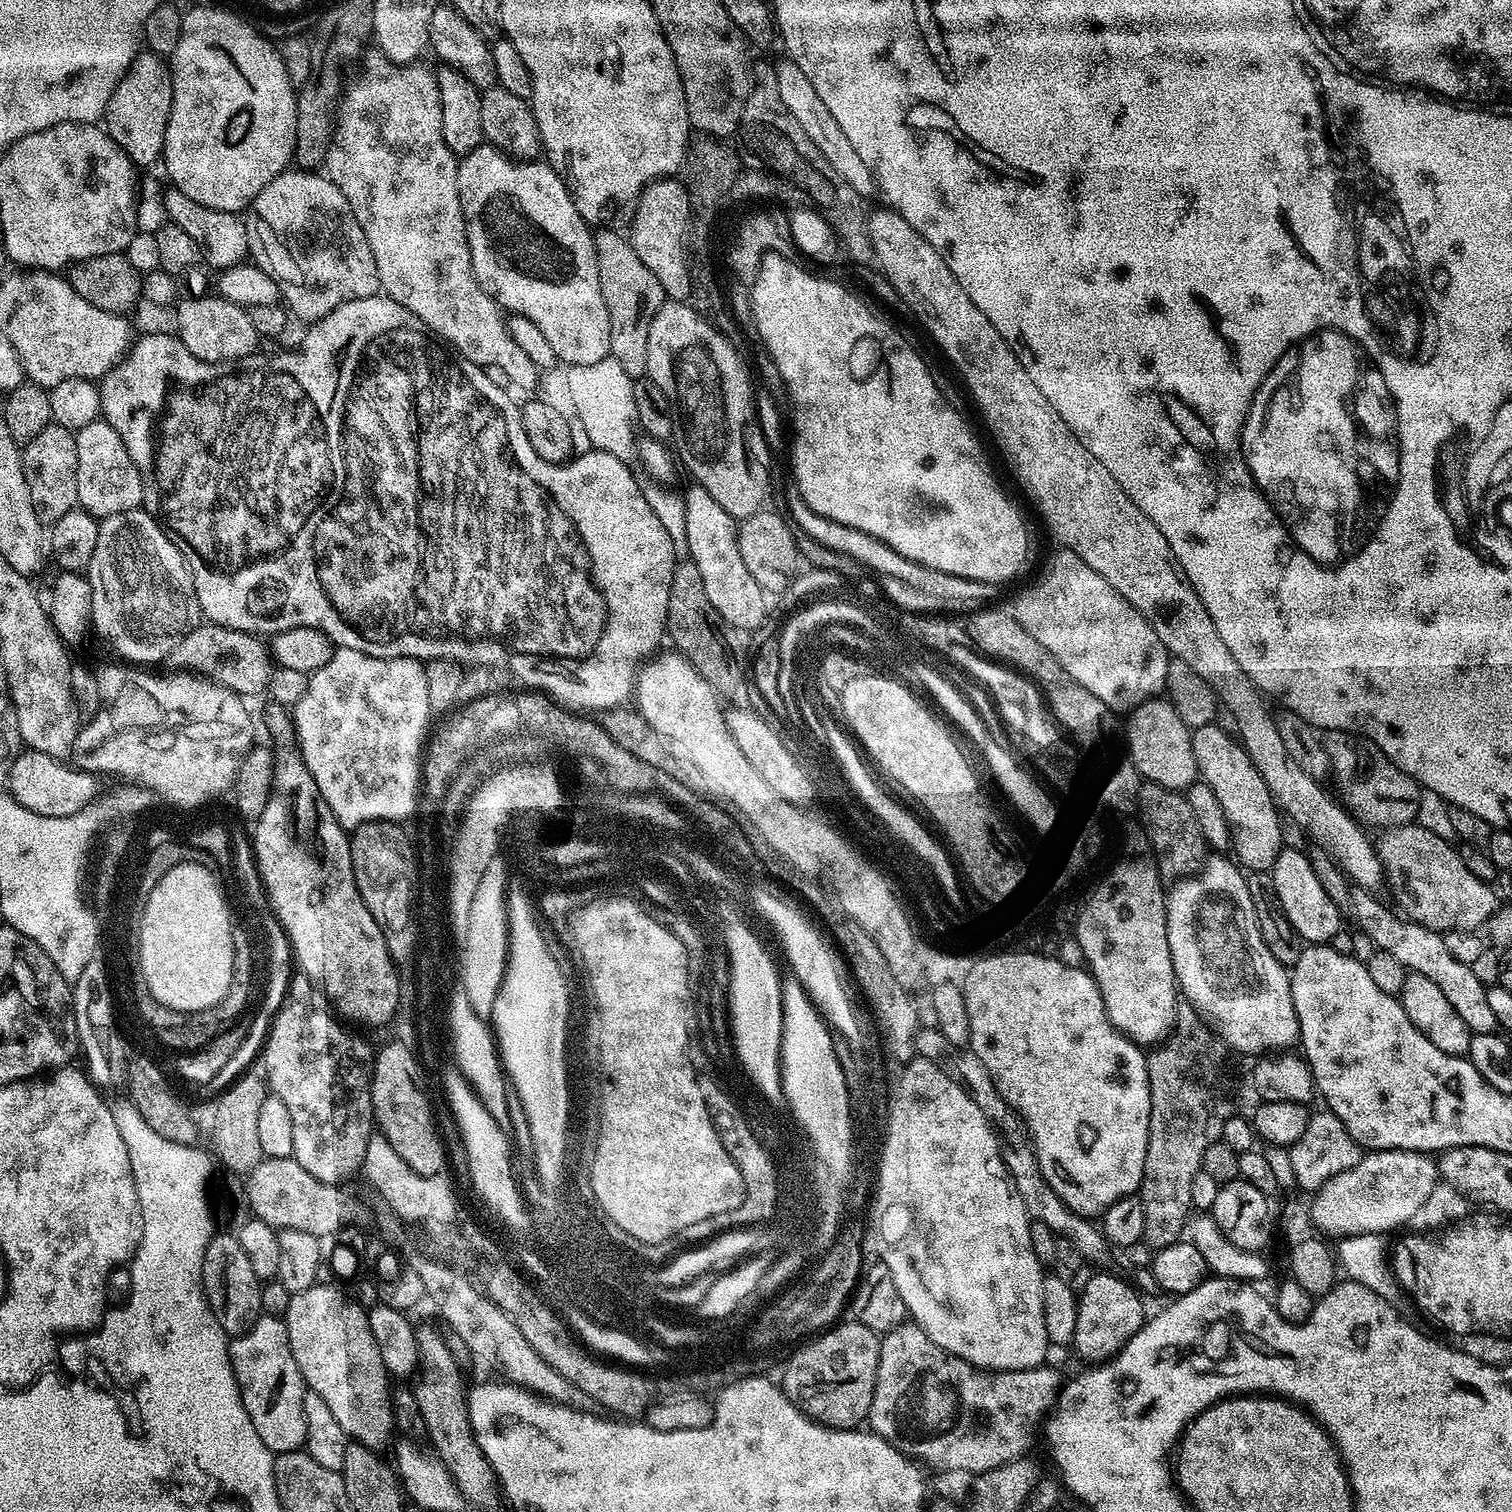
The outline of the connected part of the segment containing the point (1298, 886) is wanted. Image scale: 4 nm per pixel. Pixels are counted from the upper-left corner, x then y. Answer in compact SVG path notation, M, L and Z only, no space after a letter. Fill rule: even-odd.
M1281 848L1270 875L1274 890L1278 890L1278 902L1301 941L1309 945L1328 944L1333 934L1341 931L1342 913L1334 906L1334 902L1330 902L1326 890L1322 890L1322 882L1318 882L1318 874L1314 874L1314 866L1303 851Z

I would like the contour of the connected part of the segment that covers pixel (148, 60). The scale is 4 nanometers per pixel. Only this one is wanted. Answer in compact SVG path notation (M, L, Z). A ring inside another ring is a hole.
M142 50L118 82L102 117L108 136L122 149L133 165L152 164L164 155L166 126L172 105L172 70L169 61L157 52Z

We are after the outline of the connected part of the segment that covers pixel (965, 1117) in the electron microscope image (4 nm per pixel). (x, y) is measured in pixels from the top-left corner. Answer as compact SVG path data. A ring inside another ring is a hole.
M926 1063L912 1064L903 1075L902 1082L897 1083L897 1090L894 1093L894 1124L900 1124L896 1127L896 1136L892 1136L892 1144L888 1144L888 1156L884 1156L884 1188L880 1188L880 1201L878 1208L880 1217L884 1219L880 1223L879 1245L883 1245L884 1256L888 1256L887 1264L892 1264L890 1270L890 1278L894 1278L894 1286L898 1286L898 1294L902 1294L902 1302L906 1302L906 1310L910 1317L911 1323L917 1324L919 1328L926 1334L926 1338L930 1338L930 1342L934 1342L938 1346L942 1346L942 1350L946 1350L950 1354L954 1354L958 1358L962 1358L966 1362L970 1362L976 1368L987 1368L990 1372L1013 1372L1014 1370L1026 1370L1027 1368L1038 1368L1045 1363L1044 1360L1050 1351L1048 1335L1046 1334L1046 1318L1042 1314L1042 1282L1046 1275L1045 1265L1040 1263L1039 1258L1034 1254L1032 1243L1030 1242L1030 1226L1033 1219L1028 1215L1026 1210L1026 1202L1022 1202L1022 1194L1018 1194L1018 1186L1014 1186L1012 1175L1008 1173L1006 1162L1000 1153L1002 1141L996 1134L991 1121L988 1120L986 1114L975 1105L967 1090L958 1081L952 1080L943 1072L936 1064L928 1065Z

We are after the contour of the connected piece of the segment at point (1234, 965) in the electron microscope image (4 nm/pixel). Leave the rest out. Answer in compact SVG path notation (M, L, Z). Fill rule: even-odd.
M1213 855L1203 872L1183 879L1167 891L1168 941L1176 982L1183 999L1215 1021L1215 1031L1231 1049L1255 1054L1284 1050L1295 1045L1300 1034L1292 1001L1292 978L1289 969L1270 954L1270 946L1262 942L1247 875L1231 859L1224 859L1228 858Z

